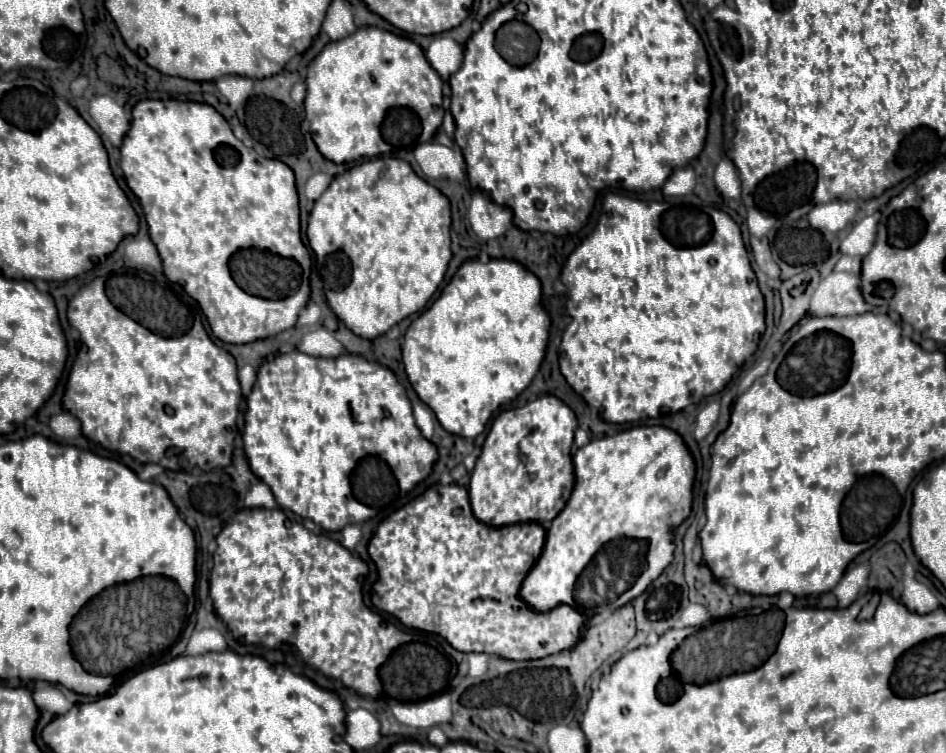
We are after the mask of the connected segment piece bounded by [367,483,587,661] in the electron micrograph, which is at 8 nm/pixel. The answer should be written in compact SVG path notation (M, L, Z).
M451 483L451 485L439 485L439 487L431 487L427 489L423 495L419 495L417 499L409 501L407 505L403 505L401 509L397 509L395 513L391 513L389 517L383 519L383 523L379 523L379 527L375 529L373 537L369 539L369 545L367 545L367 551L369 551L369 557L373 559L375 567L377 567L377 573L379 573L379 581L375 585L375 593L377 597L373 599L373 605L377 609L383 609L387 611L389 615L397 617L405 627L413 627L413 629L419 629L419 631L427 631L427 633L437 633L441 635L443 639L449 641L451 647L455 647L457 651L473 651L473 653L493 653L493 655L499 655L503 659L515 659L515 661L521 661L521 659L541 659L541 657L547 657L551 653L557 653L557 651L563 651L563 649L569 649L577 643L577 633L579 629L583 627L583 623L587 621L585 615L581 615L579 611L575 611L573 607L569 605L559 605L555 607L553 611L549 613L535 613L531 611L521 599L519 599L519 587L521 587L521 581L523 577L527 575L527 571L531 569L531 565L535 563L535 559L541 555L541 549L543 549L543 541L545 541L545 529L539 525L539 523L517 523L517 525L507 525L503 529L491 529L483 523L479 523L473 513L471 513L471 507L469 507L469 497L467 497L467 489L457 485L457 483Z

